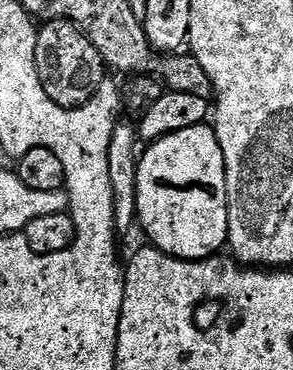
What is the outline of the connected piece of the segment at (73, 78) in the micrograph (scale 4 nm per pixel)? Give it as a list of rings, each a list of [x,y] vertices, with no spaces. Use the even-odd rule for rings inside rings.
[[[48,20],[39,28],[37,34],[37,74],[45,94],[62,108],[79,108],[87,104],[97,94],[105,79],[105,65],[97,46],[67,20]]]

